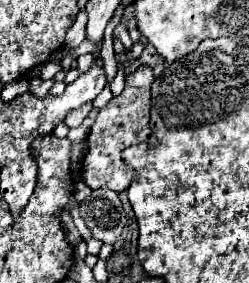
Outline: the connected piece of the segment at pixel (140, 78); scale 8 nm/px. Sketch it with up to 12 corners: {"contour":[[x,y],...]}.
{"contour":[[152,67],[100,109],[82,159],[90,189],[122,193],[122,149],[150,137]]}

